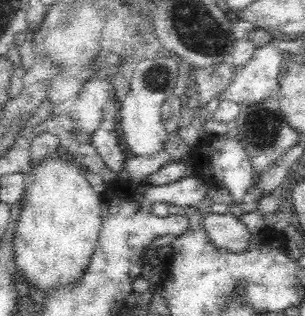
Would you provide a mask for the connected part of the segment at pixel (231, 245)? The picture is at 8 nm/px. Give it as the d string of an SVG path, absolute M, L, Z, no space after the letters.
M207 211L207 217L203 221L203 229L207 237L225 251L231 253L241 253L247 251L253 235L249 233L247 225L241 223L241 217L235 217L233 213L227 215L217 215Z

